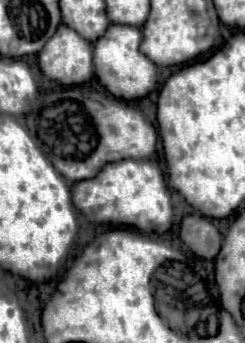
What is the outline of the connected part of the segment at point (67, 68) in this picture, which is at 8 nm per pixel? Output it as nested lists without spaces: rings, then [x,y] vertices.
[[[59,24],[37,56],[41,72],[65,86],[83,84],[93,76],[91,42],[81,38],[73,28]]]

